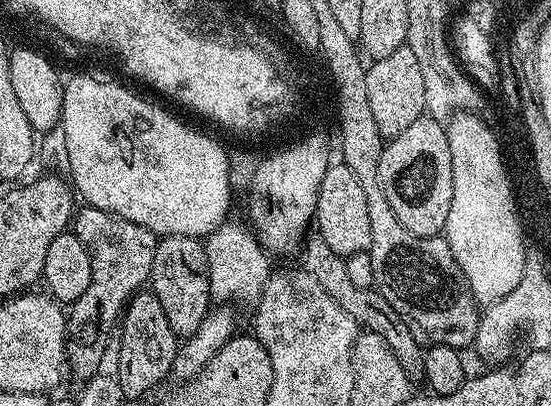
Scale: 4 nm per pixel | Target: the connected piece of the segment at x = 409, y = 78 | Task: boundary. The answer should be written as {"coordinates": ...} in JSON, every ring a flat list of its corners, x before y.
{"coordinates":[[401,46,389,56,373,59,366,66,366,83,368,104,372,107,376,128,380,128,383,139,389,140,400,136,404,128,408,128,417,118,427,113,424,100,424,76,410,46]]}

